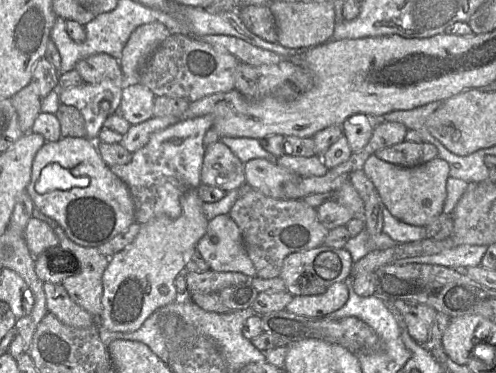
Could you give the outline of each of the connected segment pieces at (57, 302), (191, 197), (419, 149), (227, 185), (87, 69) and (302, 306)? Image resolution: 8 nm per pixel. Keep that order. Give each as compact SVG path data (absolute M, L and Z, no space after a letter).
M44 282L43 289L48 312L65 325L81 329L95 323L95 317L75 303L61 283Z
M196 189L188 191L181 198L179 217L158 217L142 225L133 242L109 258L102 277L100 326L112 332L134 332L153 312L178 299L175 278L185 272L188 257L207 230L203 203Z
M403 141L376 151L375 155L383 161L403 167L414 167L438 157L437 148L427 142Z
M224 143L206 146L201 168L201 183L226 192L238 190L244 184L244 163Z
M98 53L80 60L75 68L84 83L97 84L111 80L121 86L126 84L119 60L106 53Z
M339 282L329 286L322 294L294 296L285 310L303 316L324 317L340 309L348 297L348 286Z

